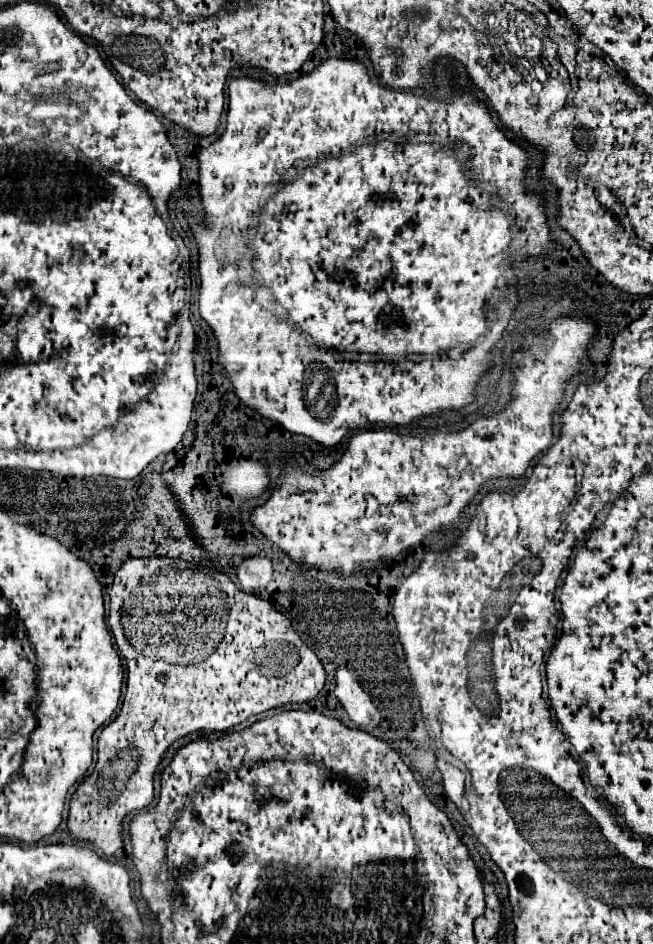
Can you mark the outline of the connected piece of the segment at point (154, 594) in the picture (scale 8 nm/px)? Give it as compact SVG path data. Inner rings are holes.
M127 558L115 572L109 598L107 622L119 654L127 660L127 692L119 714L99 734L95 772L71 796L67 822L73 840L93 844L107 858L123 846L121 820L129 812L147 808L153 802L153 774L173 740L197 730L223 732L269 708L313 700L325 684L325 670L319 658L291 628L291 622L267 600L239 590L223 572L181 558ZM215 608L227 612L227 636L223 636L219 648L215 648Z

